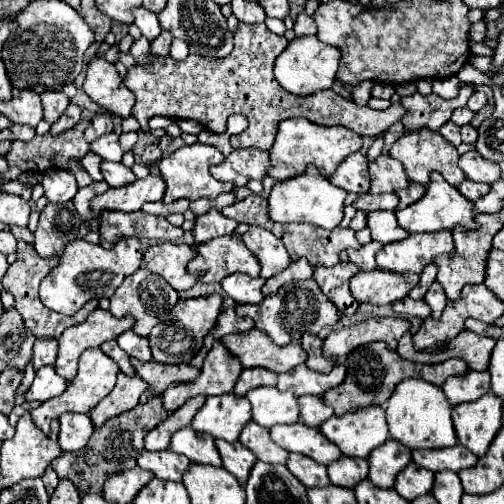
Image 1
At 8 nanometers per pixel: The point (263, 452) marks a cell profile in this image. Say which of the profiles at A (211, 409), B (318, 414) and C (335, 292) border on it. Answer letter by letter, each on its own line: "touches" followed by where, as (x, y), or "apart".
A: touches (243, 428)
B: apart
C: apart

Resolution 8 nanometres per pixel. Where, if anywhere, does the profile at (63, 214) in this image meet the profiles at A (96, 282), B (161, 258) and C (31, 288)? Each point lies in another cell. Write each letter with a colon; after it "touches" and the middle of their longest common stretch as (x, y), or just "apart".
A: touches (66, 246)
B: apart
C: touches (41, 255)

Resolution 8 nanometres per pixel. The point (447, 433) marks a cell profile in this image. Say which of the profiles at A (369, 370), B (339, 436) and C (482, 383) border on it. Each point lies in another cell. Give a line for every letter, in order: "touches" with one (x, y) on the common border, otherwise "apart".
A: touches (411, 378)
B: touches (386, 421)
C: touches (446, 397)

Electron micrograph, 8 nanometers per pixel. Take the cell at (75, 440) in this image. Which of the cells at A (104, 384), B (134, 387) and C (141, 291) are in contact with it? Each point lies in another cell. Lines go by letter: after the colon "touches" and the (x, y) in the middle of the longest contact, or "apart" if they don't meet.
A: touches (74, 412)
B: touches (91, 420)
C: apart

